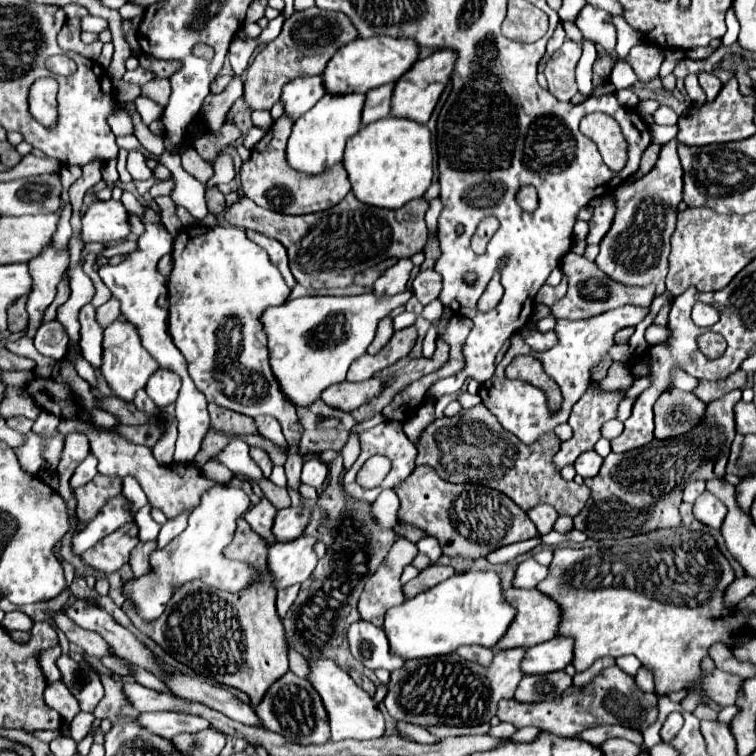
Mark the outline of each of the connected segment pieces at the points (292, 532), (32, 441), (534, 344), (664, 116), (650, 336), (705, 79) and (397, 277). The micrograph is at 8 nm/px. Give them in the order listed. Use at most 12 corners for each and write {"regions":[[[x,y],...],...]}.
{"regions":[[[308,507],[276,513],[272,531],[278,541],[300,537],[310,523]],[[28,433],[28,443],[18,449],[22,469],[36,475],[42,465],[44,443]],[[522,329],[520,335],[534,351],[550,349],[558,343],[554,331],[540,333]],[[661,105],[652,115],[654,124],[672,126],[678,115]],[[650,325],[646,341],[650,345],[668,341],[668,327]],[[698,73],[706,99],[714,101],[722,81],[714,73]],[[400,259],[374,283],[374,293],[396,295],[408,289],[410,259]]]}

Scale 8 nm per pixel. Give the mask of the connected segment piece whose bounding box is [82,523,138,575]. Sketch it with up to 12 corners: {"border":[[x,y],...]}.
{"border":[[138,525],[122,529],[84,551],[82,561],[102,573],[128,563],[138,545]]}

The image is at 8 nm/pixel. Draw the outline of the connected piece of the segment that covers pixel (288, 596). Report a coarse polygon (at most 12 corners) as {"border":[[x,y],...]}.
{"border":[[300,585],[278,591],[276,609],[284,619]]}

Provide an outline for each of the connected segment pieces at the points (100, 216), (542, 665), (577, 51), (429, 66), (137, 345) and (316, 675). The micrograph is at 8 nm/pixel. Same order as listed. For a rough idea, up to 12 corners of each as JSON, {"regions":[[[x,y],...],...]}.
{"regions":[[[94,201],[82,217],[86,243],[130,235],[122,201]],[[562,635],[530,647],[522,673],[542,675],[572,663]],[[570,39],[552,55],[544,75],[560,101],[576,95],[582,47]],[[438,49],[404,73],[392,117],[428,123],[454,71]],[[130,321],[104,329],[102,375],[132,401],[158,363]],[[308,657],[330,741],[384,735],[378,705],[332,659]]]}

